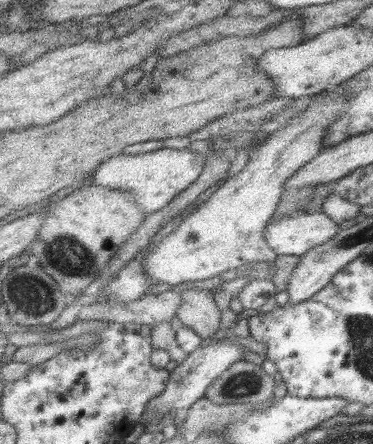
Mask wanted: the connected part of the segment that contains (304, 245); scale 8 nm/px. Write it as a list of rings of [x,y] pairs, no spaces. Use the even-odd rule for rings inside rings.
[[[318,211],[284,216],[267,227],[265,236],[278,254],[301,257],[317,246],[330,242],[340,230],[333,218]]]

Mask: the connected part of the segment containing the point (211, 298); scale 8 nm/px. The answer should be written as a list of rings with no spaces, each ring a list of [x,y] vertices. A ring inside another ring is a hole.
[[[187,290],[183,294],[183,305],[179,307],[177,316],[180,324],[189,326],[203,339],[212,339],[221,325],[223,325],[223,314],[218,306],[213,291]]]

